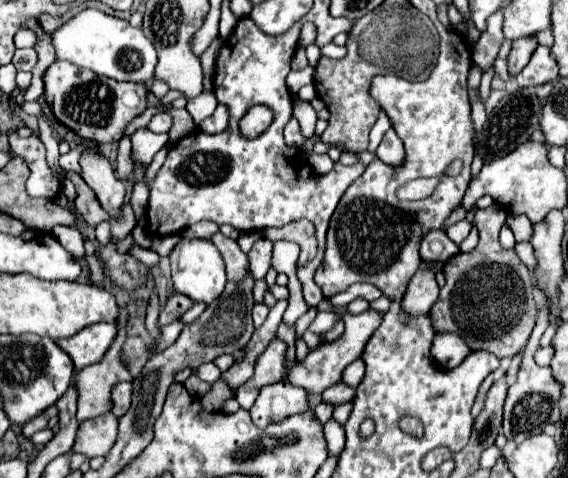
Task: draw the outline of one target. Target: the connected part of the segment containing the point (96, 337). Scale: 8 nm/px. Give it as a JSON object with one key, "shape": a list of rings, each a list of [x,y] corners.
{"shape":[[[101,322],[101,324],[93,324],[89,328],[83,328],[81,332],[77,332],[71,338],[57,340],[57,346],[69,354],[75,370],[79,372],[85,366],[91,366],[103,358],[103,354],[107,352],[109,344],[115,338],[115,334],[117,334],[115,324]]]}

